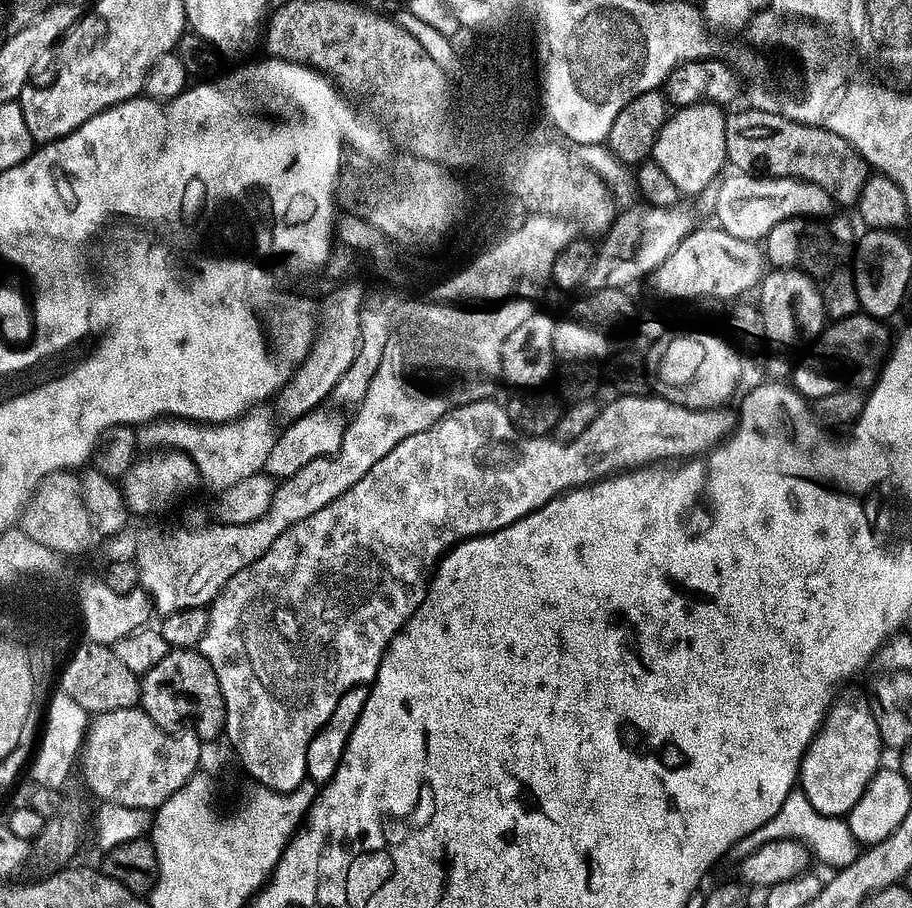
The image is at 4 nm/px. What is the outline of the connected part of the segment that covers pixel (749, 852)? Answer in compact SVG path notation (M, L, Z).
M802 792L793 794L785 797L781 803L782 808L770 822L764 826L759 825L756 829L749 831L747 836L741 837L732 847L731 853L741 860L753 856L758 848L764 848L772 841L794 840L814 851L817 861L822 860L826 865L834 867L834 870L848 868L857 862L860 857L860 846L851 825L839 817L824 816L814 810L813 804Z

